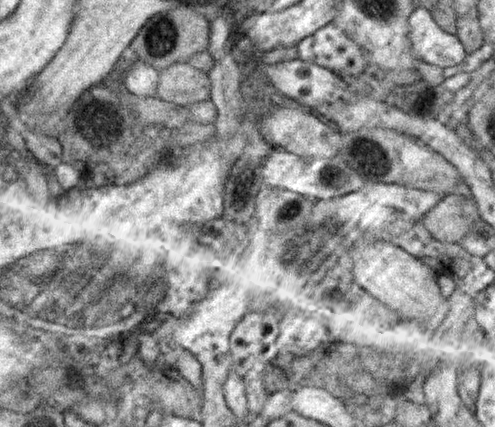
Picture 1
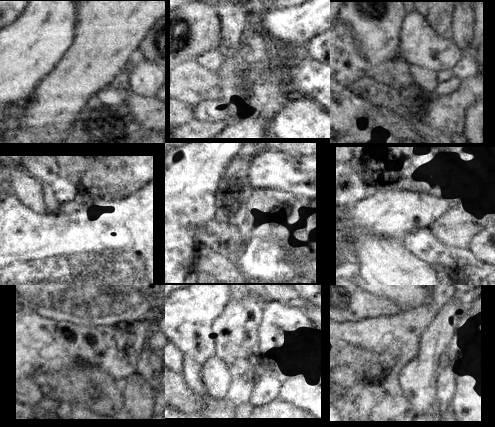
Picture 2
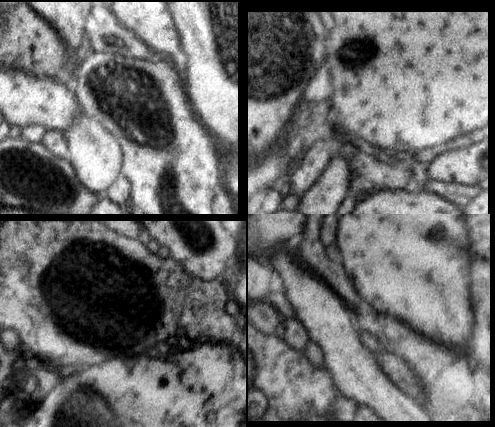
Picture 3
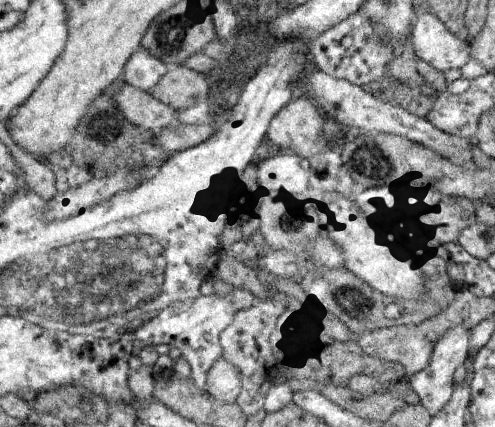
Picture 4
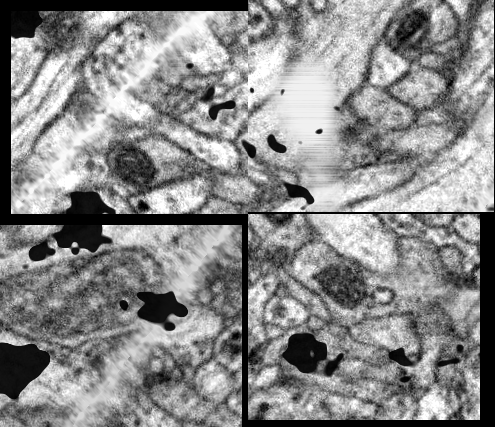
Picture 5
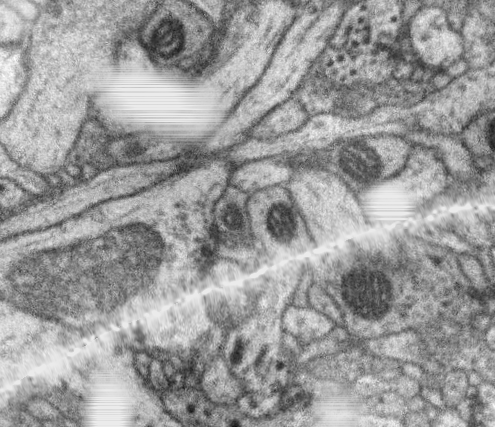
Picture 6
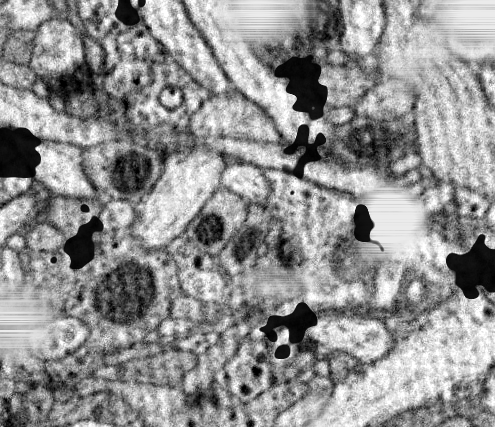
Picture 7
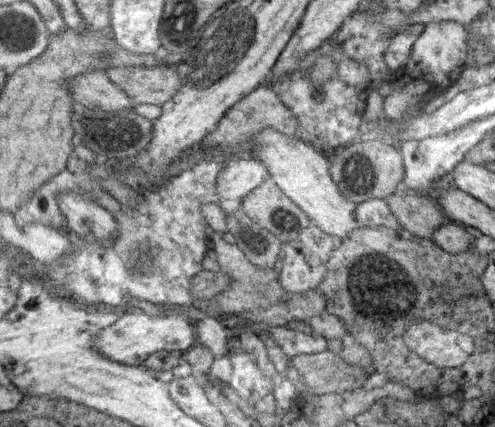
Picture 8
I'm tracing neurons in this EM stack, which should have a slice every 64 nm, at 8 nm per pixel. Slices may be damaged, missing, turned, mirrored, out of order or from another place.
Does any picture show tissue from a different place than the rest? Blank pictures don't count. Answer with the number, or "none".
3

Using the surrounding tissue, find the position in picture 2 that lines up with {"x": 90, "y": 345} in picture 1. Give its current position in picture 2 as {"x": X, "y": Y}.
{"x": 97, "y": 334}

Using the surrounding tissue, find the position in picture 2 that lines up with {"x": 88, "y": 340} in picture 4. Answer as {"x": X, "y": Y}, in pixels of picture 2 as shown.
{"x": 103, "y": 332}

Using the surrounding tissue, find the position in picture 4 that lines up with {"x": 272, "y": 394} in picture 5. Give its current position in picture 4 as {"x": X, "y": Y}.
{"x": 286, "y": 411}

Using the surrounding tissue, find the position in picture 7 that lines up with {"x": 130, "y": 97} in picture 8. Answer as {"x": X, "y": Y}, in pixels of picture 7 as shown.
{"x": 366, "y": 99}

